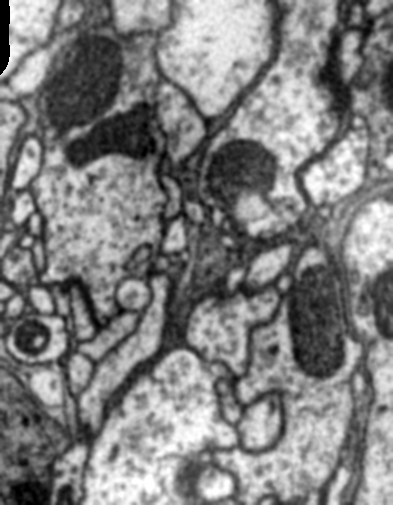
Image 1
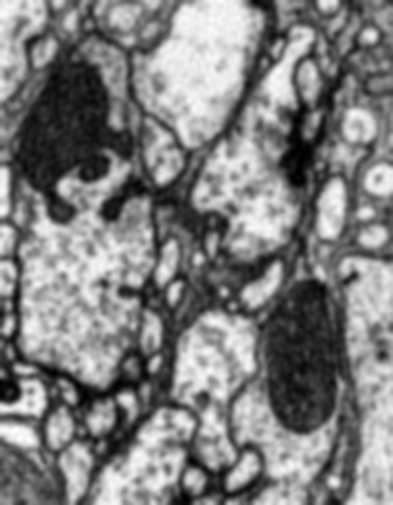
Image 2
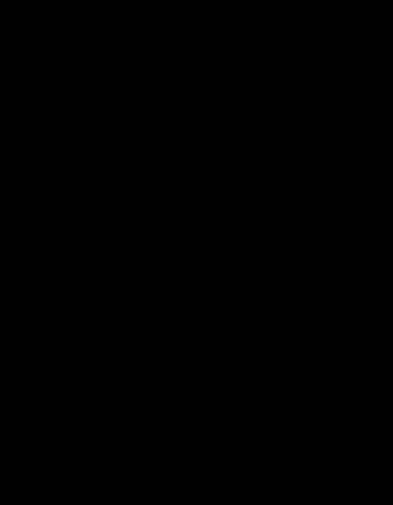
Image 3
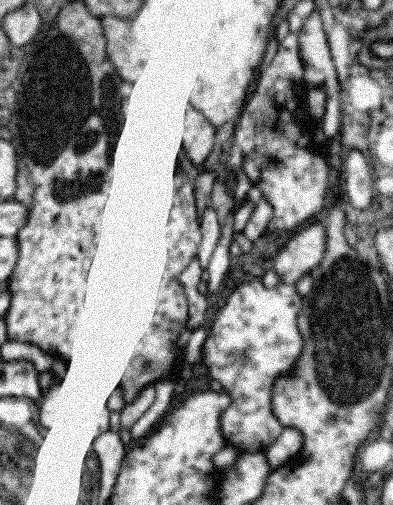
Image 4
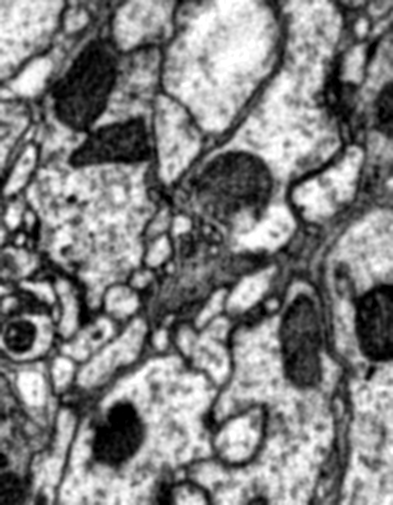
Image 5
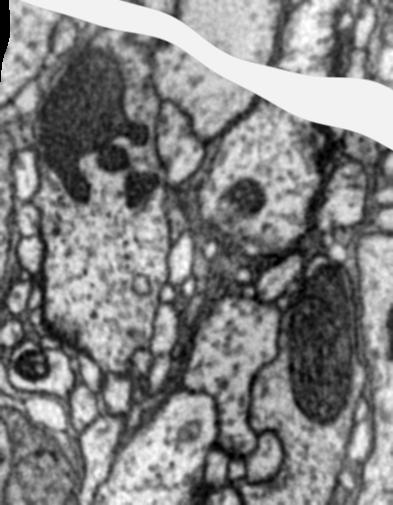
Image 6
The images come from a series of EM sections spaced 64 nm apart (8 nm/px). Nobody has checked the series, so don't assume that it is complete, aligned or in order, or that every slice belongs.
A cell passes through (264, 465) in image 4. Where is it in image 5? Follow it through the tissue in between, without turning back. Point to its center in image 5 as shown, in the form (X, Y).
(187, 498)

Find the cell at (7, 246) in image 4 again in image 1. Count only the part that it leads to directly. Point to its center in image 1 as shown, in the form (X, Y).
(36, 224)

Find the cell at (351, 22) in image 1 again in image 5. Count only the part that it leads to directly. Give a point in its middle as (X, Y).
(362, 26)

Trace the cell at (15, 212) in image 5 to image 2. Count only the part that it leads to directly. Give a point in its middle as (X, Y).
(4, 238)

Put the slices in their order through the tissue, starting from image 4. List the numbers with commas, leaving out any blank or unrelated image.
4, 2, 6, 1, 5

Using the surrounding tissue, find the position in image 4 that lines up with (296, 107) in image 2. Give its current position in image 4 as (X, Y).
(306, 77)

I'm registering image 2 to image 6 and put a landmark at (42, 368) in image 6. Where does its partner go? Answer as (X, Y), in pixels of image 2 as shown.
(18, 391)

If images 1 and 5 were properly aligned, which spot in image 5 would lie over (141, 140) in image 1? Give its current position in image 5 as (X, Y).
(137, 148)

